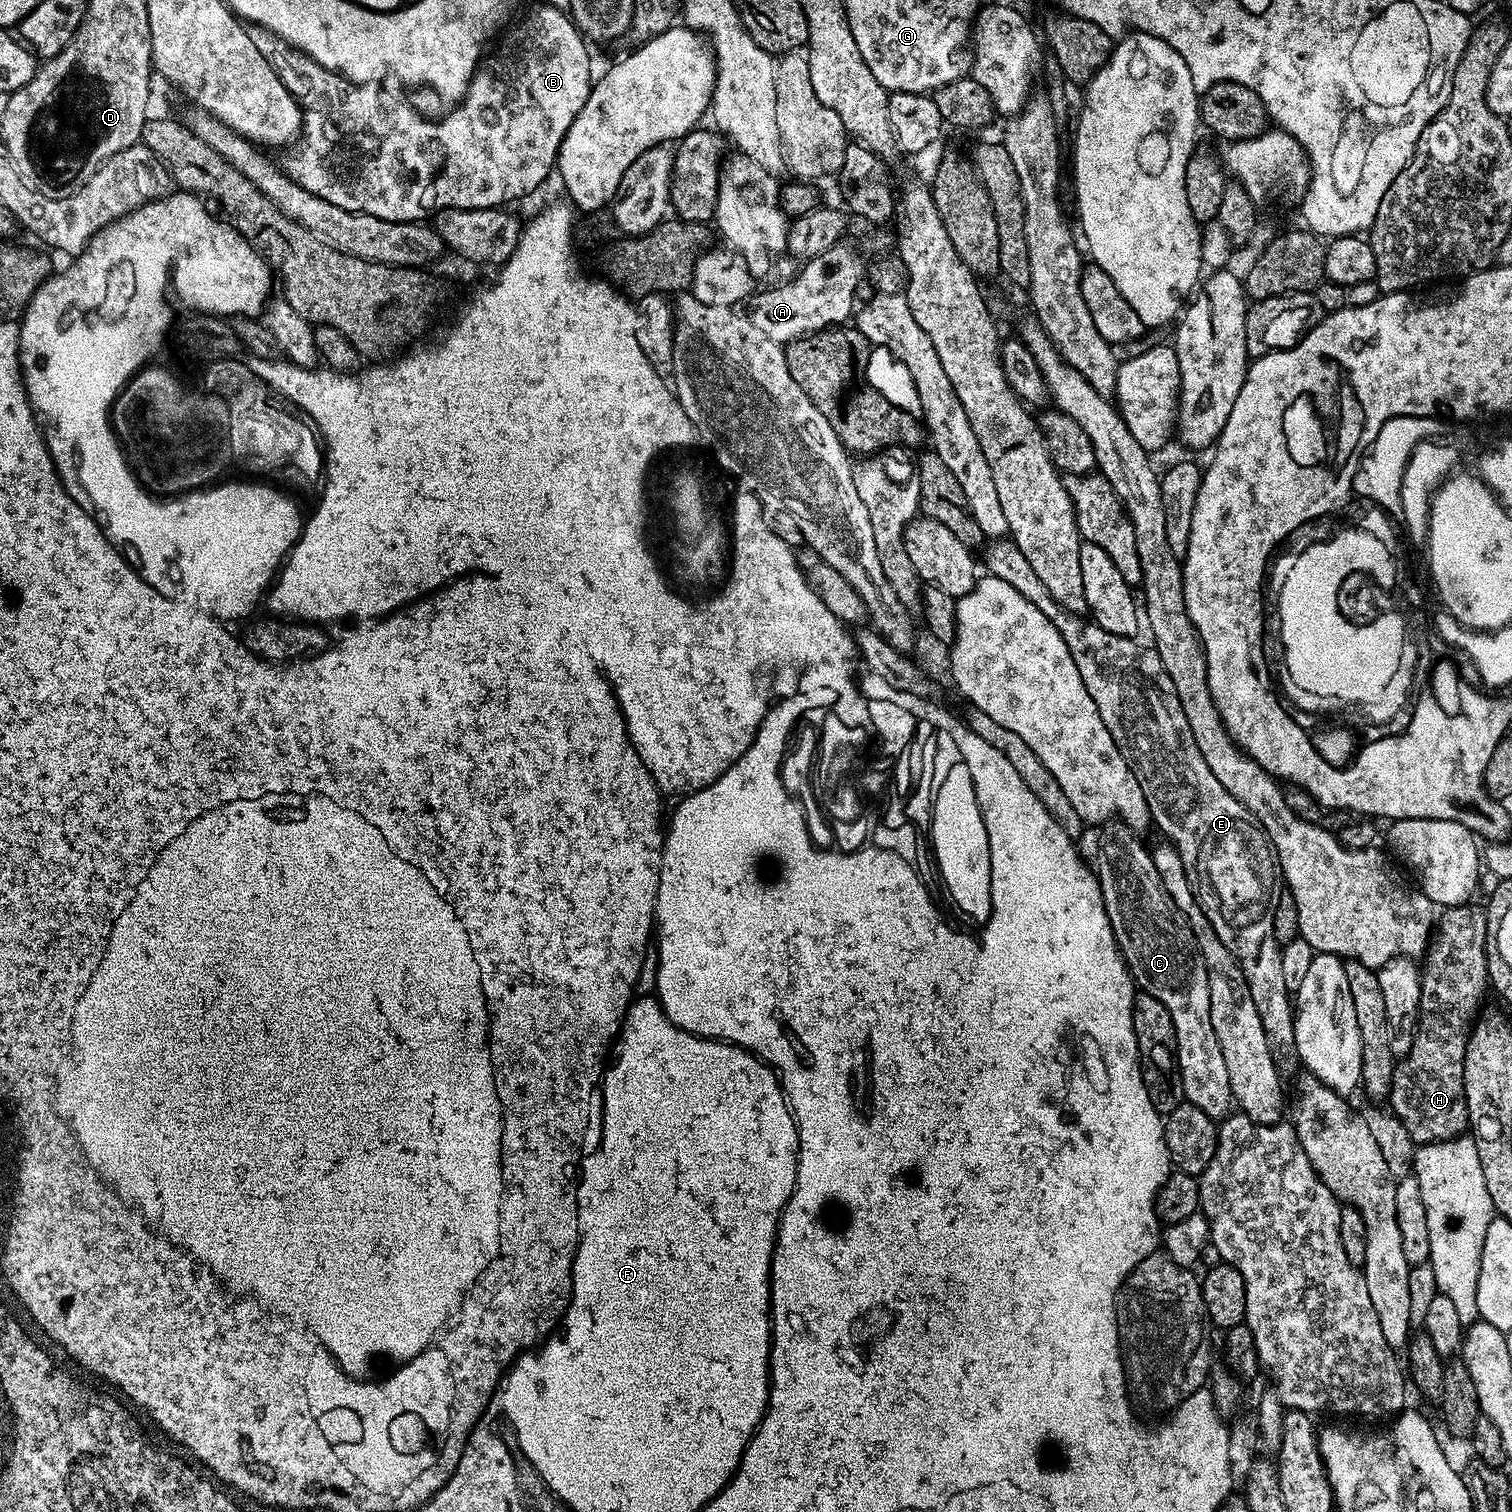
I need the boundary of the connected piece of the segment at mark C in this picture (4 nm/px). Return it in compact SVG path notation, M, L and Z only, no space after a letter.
M1123 822L1109 823L1104 830L1100 836L1098 879L1104 909L1116 935L1116 944L1124 955L1124 962L1132 973L1137 989L1154 994L1154 998L1158 998L1158 1002L1162 1002L1162 1006L1170 1010L1170 1018L1174 1018L1176 1057L1180 1063L1185 1101L1198 1106L1198 1110L1202 1110L1202 1114L1206 1114L1211 1120L1223 1121L1233 1111L1234 1101L1230 1090L1230 1074L1226 1074L1226 1058L1222 1058L1218 1034L1214 1034L1214 1026L1210 1023L1210 986L1206 962L1202 958L1196 935L1193 934L1188 919L1178 910L1174 898L1170 898L1152 861L1149 845L1144 845L1136 837L1139 835Z

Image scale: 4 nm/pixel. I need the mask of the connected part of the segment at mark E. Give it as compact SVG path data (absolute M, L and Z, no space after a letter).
M1011 538L993 539L983 552L984 564L988 567L985 568L987 575L1002 578L1002 582L1010 582L1010 586L1014 586L1014 590L1018 590L1024 598L1030 598L1030 602L1034 602L1034 606L1038 606L1062 634L1070 650L1070 658L1074 658L1074 666L1078 666L1078 674L1082 674L1082 682L1086 690L1090 690L1090 698L1094 698L1094 706L1098 706L1098 714L1102 714L1106 730L1110 730L1110 738L1114 738L1122 758L1126 758L1134 778L1138 778L1138 786L1142 786L1142 794L1152 815L1152 824L1160 827L1166 835L1163 837L1166 837L1167 843L1173 844L1178 850L1198 906L1202 906L1206 918L1210 918L1210 926L1214 926L1214 934L1222 938L1226 950L1234 954L1238 966L1242 966L1246 974L1246 986L1250 986L1250 998L1254 998L1258 1018L1262 1018L1262 1030L1266 1030L1266 1042L1270 1046L1274 1066L1281 1077L1295 1077L1298 1057L1294 1000L1282 978L1282 945L1274 938L1278 861L1264 828L1253 818L1250 810L1246 810L1246 806L1242 806L1242 802L1234 799L1226 786L1214 778L1210 766L1206 766L1206 758L1202 758L1202 750L1198 750L1198 742L1194 742L1190 722L1186 722L1186 714L1182 714L1178 690L1174 690L1174 682L1170 682L1170 674L1166 674L1166 666L1162 666L1162 658L1158 658L1155 647L1147 643L1139 644L1139 639L1130 636L1110 634L1110 630L1102 630L1102 626L1095 623L1090 628L1091 636L1081 617L1067 612L1058 606L1058 602L1054 602L1050 590L1038 582L1038 574L1034 574L1030 562L1026 562L1026 554L1018 550Z

